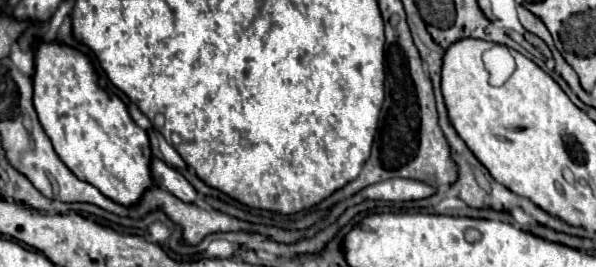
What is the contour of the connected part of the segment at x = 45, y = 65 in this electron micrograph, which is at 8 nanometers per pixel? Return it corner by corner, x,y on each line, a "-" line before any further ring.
42,42
34,54
34,106
40,124
60,160
74,176
96,186
106,198
134,206
154,186
150,174
152,150
148,134
134,124
124,102
98,88
92,62
78,50

